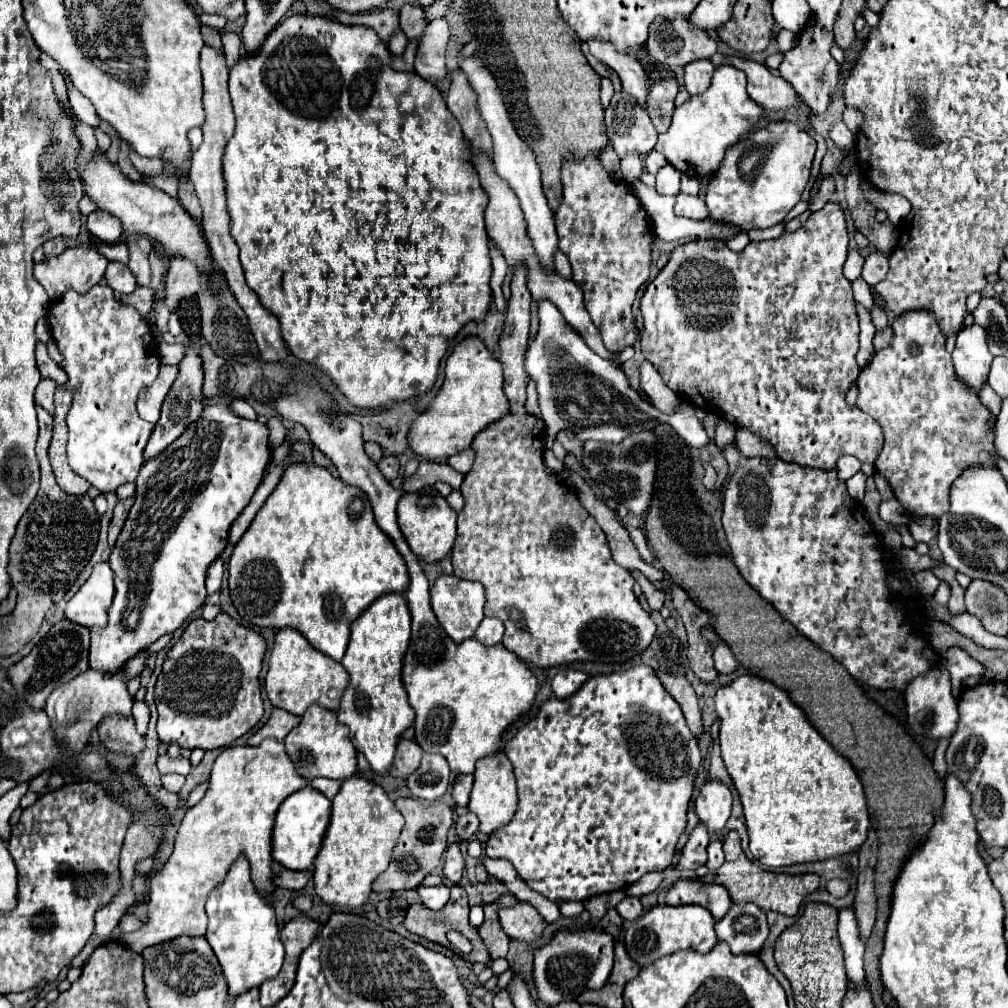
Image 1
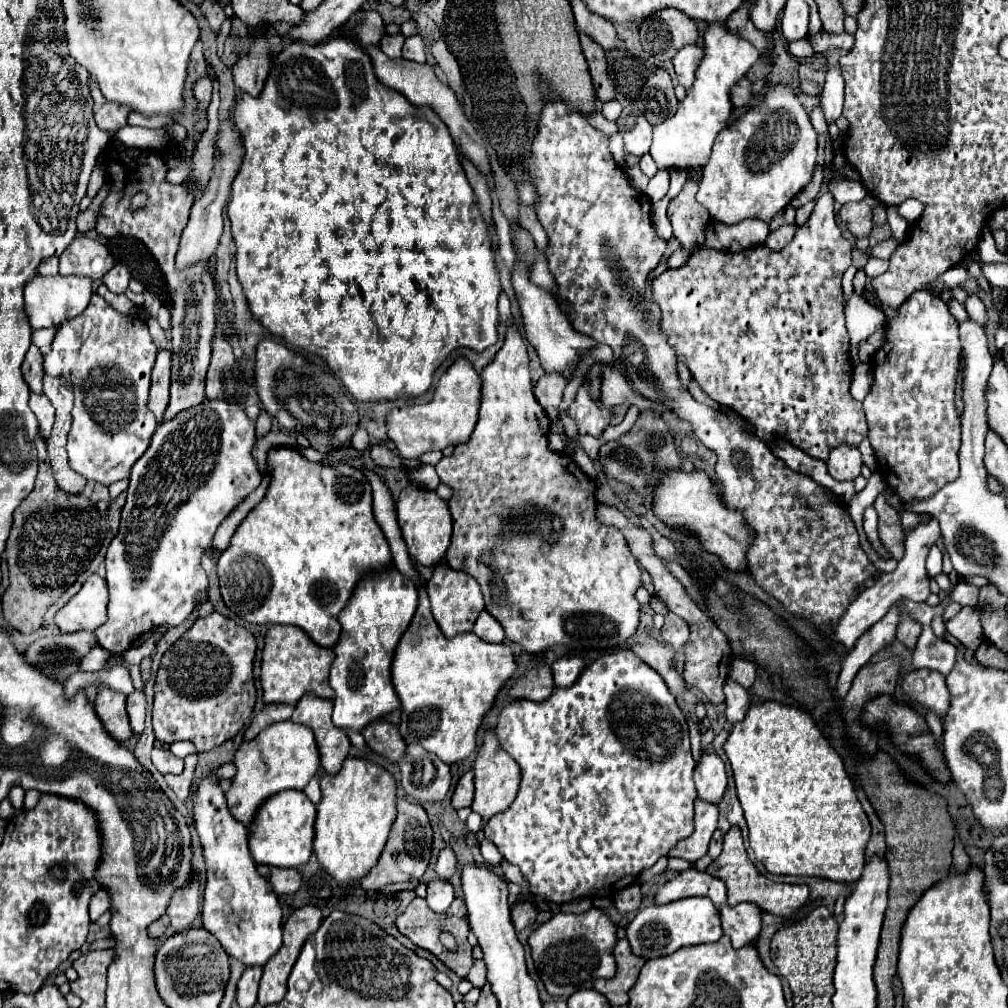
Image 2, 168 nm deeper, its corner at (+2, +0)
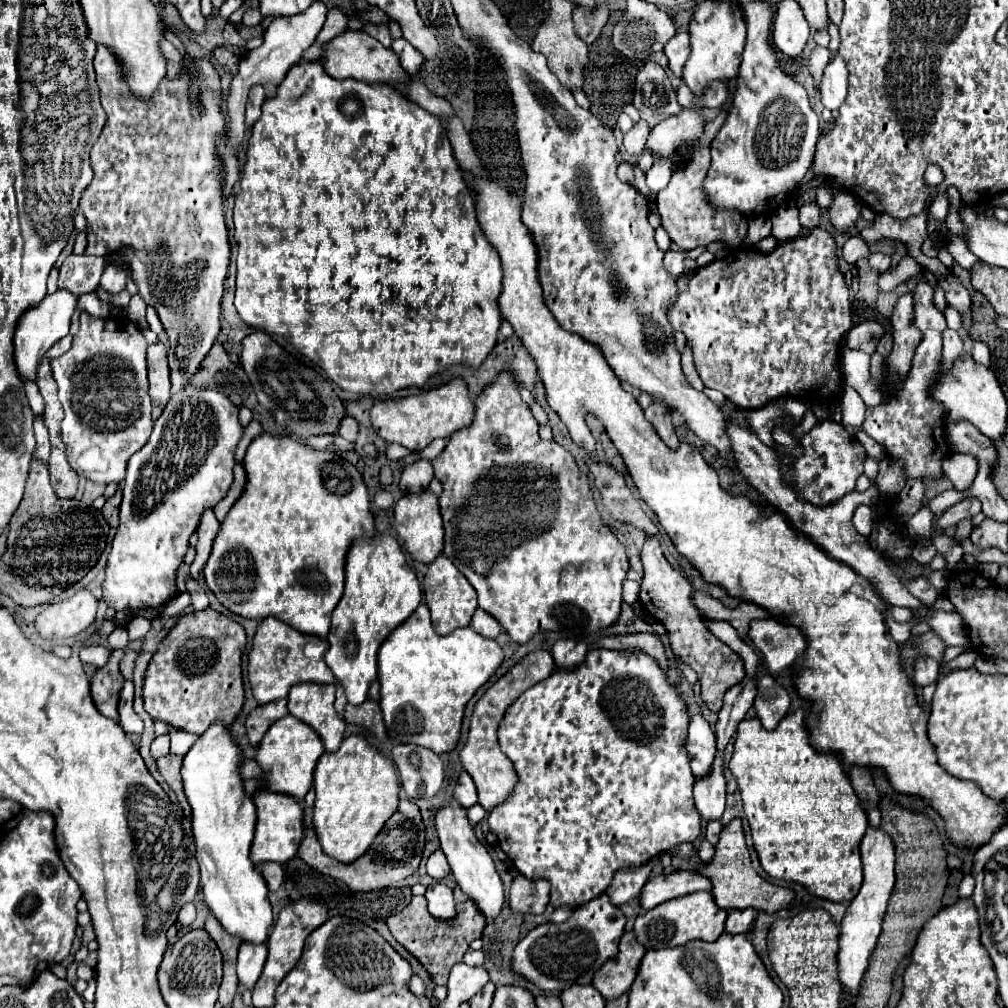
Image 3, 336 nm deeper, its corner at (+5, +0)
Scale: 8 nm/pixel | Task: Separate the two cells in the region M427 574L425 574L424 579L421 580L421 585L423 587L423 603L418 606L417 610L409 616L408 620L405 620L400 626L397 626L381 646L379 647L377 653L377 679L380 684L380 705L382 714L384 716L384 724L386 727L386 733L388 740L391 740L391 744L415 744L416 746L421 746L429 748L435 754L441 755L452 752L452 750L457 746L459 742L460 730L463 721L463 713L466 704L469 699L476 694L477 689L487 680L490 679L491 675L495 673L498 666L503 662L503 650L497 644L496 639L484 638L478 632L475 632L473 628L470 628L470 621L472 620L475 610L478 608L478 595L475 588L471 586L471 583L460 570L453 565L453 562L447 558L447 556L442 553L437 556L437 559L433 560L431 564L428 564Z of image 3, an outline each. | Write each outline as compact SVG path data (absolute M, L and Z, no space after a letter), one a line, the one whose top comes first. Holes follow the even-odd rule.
M442 553L428 564L427 574L421 580L423 587L423 602L430 611L430 617L435 633L445 636L456 628L470 626L475 610L478 608L478 595L475 588L453 562Z
M424 602L397 626L377 653L380 705L391 744L415 744L435 754L452 752L459 742L463 713L477 689L503 662L496 639L484 638L470 626L445 636L435 633Z

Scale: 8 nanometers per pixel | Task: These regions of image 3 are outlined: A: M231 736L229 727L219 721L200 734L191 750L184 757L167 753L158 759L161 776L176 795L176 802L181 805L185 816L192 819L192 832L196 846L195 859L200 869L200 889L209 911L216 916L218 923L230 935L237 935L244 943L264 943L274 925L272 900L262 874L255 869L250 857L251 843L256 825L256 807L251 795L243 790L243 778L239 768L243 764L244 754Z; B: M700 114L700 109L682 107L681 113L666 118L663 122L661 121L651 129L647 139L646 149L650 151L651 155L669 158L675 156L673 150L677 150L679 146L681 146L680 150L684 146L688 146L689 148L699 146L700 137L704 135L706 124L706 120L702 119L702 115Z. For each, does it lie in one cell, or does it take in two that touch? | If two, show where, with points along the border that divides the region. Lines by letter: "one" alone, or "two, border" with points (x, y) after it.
A: two, border (184, 757), (180, 769), (181, 783), (185, 798), (189, 804), (191, 817)
B: one

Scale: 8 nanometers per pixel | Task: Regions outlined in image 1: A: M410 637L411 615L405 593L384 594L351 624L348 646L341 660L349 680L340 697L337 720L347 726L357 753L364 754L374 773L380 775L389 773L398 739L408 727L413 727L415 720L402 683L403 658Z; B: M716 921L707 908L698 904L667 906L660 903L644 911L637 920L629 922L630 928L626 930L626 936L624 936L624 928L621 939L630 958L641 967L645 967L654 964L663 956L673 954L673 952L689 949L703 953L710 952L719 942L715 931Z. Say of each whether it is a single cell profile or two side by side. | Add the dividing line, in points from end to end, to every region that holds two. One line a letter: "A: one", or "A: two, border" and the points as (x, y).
A: one
B: one

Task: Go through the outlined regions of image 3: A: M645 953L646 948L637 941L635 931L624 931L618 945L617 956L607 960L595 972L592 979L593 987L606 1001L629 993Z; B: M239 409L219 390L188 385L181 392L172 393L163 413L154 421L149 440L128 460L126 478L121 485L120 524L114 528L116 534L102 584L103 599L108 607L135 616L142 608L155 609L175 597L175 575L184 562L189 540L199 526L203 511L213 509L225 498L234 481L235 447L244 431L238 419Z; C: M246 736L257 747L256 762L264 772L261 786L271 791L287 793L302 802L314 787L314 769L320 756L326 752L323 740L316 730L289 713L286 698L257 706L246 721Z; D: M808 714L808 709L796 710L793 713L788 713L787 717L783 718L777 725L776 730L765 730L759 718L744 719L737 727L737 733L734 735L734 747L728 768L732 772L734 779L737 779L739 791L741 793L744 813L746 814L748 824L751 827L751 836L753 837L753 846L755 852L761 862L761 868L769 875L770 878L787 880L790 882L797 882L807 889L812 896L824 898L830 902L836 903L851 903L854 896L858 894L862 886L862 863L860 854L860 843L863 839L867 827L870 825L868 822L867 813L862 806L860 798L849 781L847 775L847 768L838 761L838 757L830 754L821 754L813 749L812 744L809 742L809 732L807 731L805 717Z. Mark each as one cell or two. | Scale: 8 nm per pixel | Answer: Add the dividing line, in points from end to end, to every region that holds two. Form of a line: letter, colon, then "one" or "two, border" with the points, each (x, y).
A: one
B: one
C: two, border (289, 714), (277, 719), (266, 730), (257, 747)
D: one

